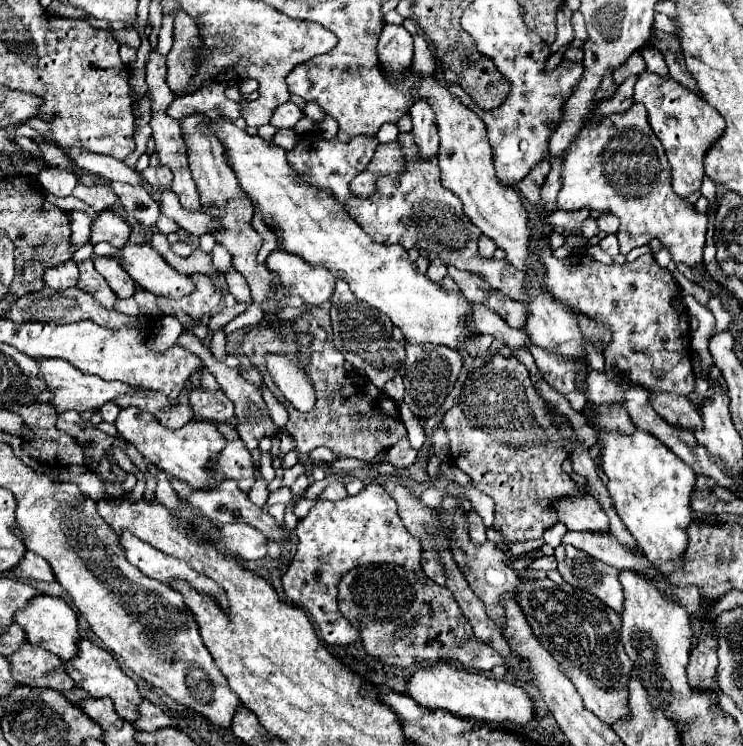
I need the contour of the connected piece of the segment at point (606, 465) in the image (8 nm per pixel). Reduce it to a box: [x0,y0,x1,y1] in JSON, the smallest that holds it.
[601,431,695,573]

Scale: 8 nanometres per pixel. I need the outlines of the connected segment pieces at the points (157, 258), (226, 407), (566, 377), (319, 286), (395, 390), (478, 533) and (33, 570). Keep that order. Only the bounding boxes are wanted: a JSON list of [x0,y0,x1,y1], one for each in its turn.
[[117,245,195,299],[189,387,237,425],[529,343,579,395],[267,251,335,305],[385,377,405,401],[465,511,487,545],[11,551,55,581]]

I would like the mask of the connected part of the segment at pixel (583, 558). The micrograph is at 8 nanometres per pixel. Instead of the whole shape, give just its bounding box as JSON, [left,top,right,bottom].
[555,545,623,613]

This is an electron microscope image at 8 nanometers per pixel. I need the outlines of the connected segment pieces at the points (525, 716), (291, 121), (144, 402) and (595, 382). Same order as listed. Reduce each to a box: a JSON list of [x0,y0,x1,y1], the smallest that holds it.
[[407,663,533,725],[271,101,303,129],[113,391,175,413],[585,369,623,405]]

